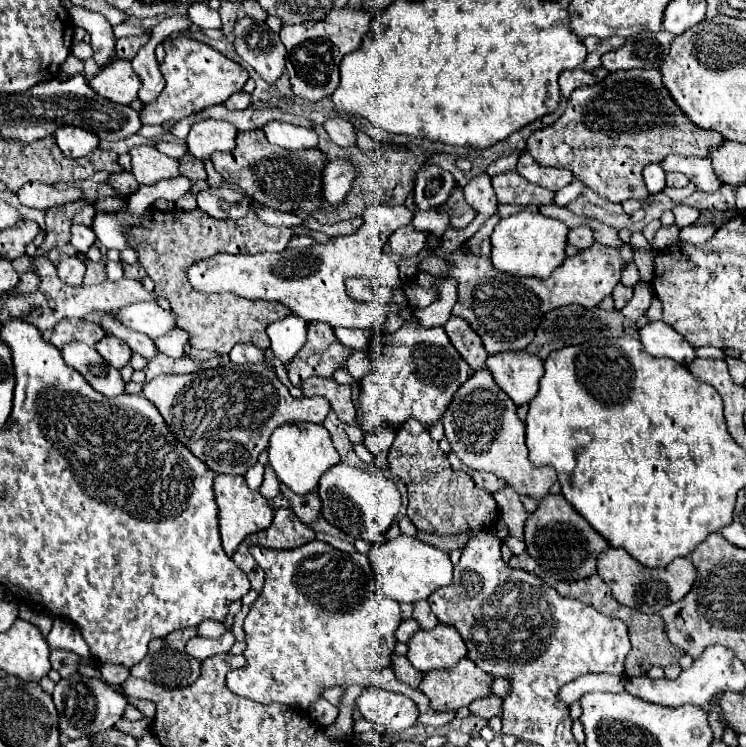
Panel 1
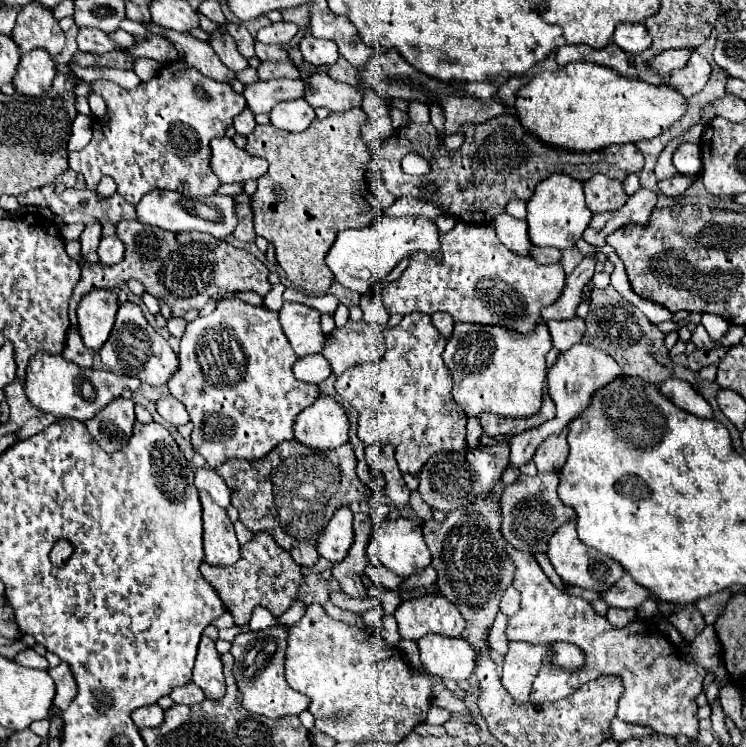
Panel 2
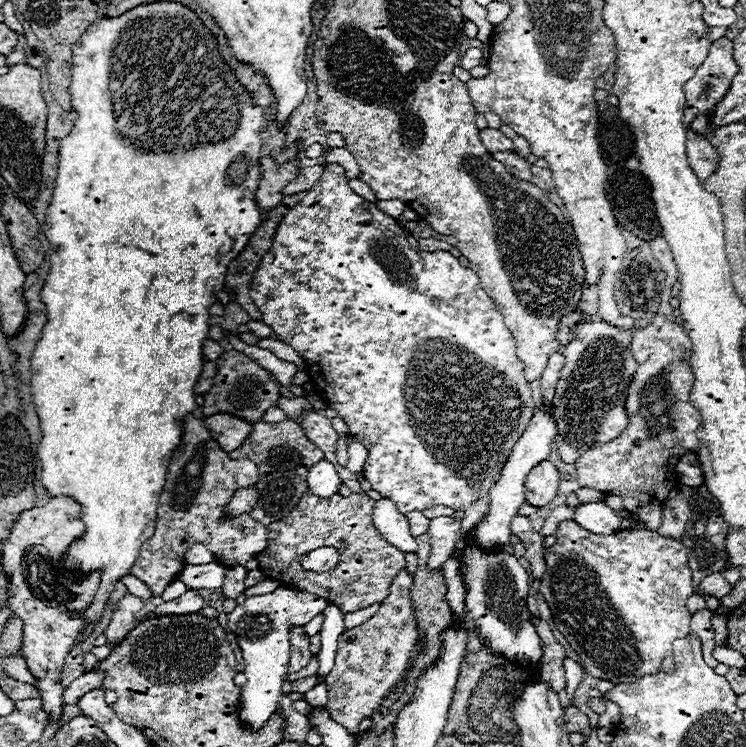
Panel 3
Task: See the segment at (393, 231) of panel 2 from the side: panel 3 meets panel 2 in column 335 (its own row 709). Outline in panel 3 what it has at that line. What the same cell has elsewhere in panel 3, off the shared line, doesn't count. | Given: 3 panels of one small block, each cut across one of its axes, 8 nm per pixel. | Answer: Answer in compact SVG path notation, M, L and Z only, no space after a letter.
M280 586L270 594L246 598L244 604L236 606L228 614L228 628L236 634L238 644L242 648L242 656L246 662L244 674L248 678L242 688L242 722L248 722L254 730L262 728L264 722L272 716L274 710L280 710L278 698L282 696L282 682L288 676L288 660L290 660L290 628L308 624L316 614L324 612L326 600L308 594L296 586Z

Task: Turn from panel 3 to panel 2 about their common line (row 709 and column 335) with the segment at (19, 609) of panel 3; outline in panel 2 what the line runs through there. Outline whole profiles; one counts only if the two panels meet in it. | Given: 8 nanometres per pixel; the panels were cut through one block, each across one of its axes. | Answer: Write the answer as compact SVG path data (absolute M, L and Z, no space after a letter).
M304 36L300 42L300 52L304 60L322 66L322 64L334 64L338 60L338 46L332 40L320 40L314 36Z

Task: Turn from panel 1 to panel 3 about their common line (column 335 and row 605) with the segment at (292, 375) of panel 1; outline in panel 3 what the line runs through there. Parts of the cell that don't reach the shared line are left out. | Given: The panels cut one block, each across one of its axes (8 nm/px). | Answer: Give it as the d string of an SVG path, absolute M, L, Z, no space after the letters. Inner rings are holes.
M306 492L284 520L266 526L268 546L256 556L260 570L266 578L278 580L280 584L296 584L306 592L322 596L336 604L344 614L380 604L388 596L396 572L406 566L406 560L404 552L388 544L374 528L372 508L374 500L366 494L318 498L312 492ZM320 546L334 546L340 552L340 564L332 572L304 572L300 566L302 554Z

